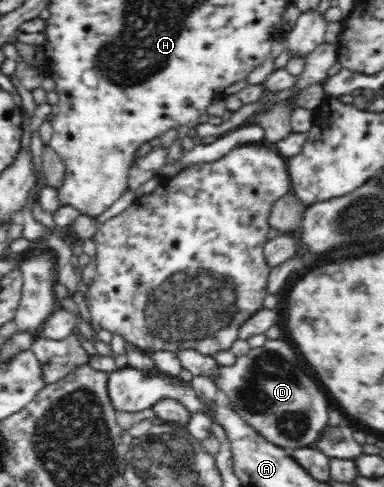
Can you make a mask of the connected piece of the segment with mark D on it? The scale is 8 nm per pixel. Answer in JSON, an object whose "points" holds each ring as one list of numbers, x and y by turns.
{"points":[[267,339,262,347,251,348,245,355,236,357,235,363,233,363,231,367,228,365,217,365,217,377,215,378,217,388,227,395,232,405,232,409,234,409,245,420,245,422,253,427,253,429,257,430,265,439,267,439,267,441,270,441,286,450,299,449,299,447,315,447,314,444,319,441,319,437,321,437,321,434,325,431,325,427,328,426,329,415,327,415,327,397,323,395,321,387,319,387,319,385,317,385,317,383,315,383,315,381,313,381,313,379,301,369,301,363,299,363,299,359,297,359,293,347,291,347,289,343,285,343,285,341,279,341,279,339]]}

